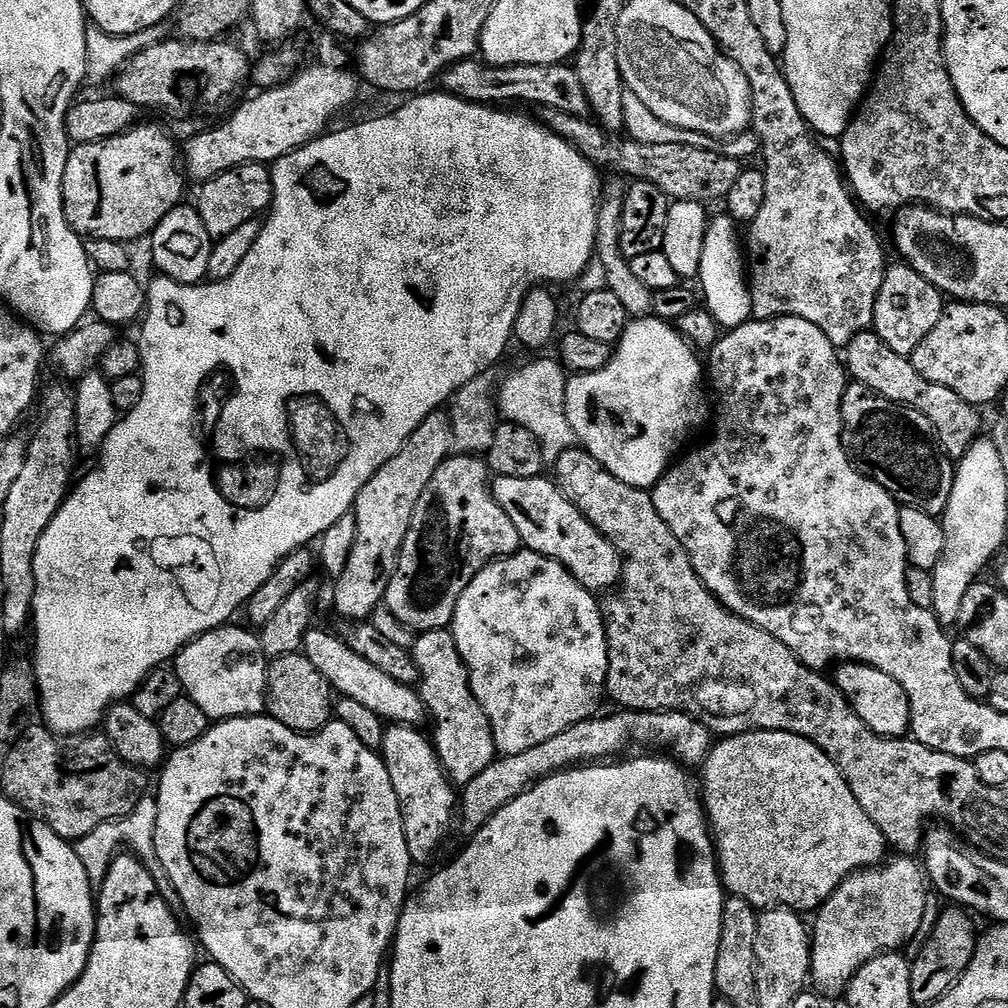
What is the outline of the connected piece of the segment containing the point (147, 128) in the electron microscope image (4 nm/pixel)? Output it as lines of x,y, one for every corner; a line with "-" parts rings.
137,123
131,130
124,131
118,136
108,137
105,140
96,140
92,144
77,144
68,153
68,161
66,162
66,174
62,182
62,194
64,195
64,213
68,219
68,224
72,227
73,232
80,233
81,237
91,239
110,239
121,242
131,242
139,236
147,237
158,226
158,222
162,222
162,218
166,218
166,214
171,208
181,207
184,196
184,180
182,175
182,164
178,159
178,144
170,135
169,129
159,128
156,124

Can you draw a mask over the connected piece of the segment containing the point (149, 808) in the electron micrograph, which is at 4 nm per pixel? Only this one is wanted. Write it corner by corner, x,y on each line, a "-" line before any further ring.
145,794
138,802
138,806
134,806
134,810
130,810
130,814
126,814
120,820
106,822
102,826
98,826
98,830
90,830
90,834
86,834
86,838
75,841
76,853
78,858
82,858
82,866
86,866
86,874
90,878
92,885
99,886
106,878
108,868
112,865
117,853
121,850
127,850
150,870
158,890
164,895
165,902
175,905
177,903
176,891
172,888
170,878
166,874
164,867
160,865
160,859
156,856
157,826
158,806
151,795

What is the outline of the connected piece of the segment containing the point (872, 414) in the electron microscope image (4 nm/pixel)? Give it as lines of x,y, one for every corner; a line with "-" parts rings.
855,382
849,383
842,398
842,442
848,451
848,457
864,475
869,476
878,486
887,490
896,503
911,506
937,518
943,517
952,493
953,461
944,455
938,447
935,432
930,422
918,410
906,408
882,398
874,390

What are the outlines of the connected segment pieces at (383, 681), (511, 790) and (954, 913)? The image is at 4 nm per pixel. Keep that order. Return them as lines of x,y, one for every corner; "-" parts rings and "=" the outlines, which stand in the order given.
319,626
308,629
304,636
302,655
318,669
318,674
330,682
333,693
340,698
354,698
366,710
372,710
378,714
378,718
388,724
407,724
409,726
420,726
425,723
426,713
424,703
419,691
413,685
403,684
395,678
389,678
383,670
377,670
362,654
354,654
350,650
347,639
331,636
323,632
=
616,710
613,716
604,715
578,722
570,726
570,730
562,730
562,734
549,738
547,742
542,742
523,754
497,755
490,766
486,766
486,770
478,774
478,778
470,778
470,782
463,785
458,796
458,824
468,834
474,834
491,816
498,814
502,806
514,802
514,798
528,791
538,781
545,780
555,772
563,772
566,768
587,766
593,762
619,757
616,756
619,752
624,752
635,744
640,750
659,750
685,768
696,770
703,765
704,759
708,757
708,749
714,743
713,733
709,732
708,727
684,712
=
948,906
941,911
938,922
928,941
922,946
918,958
911,961
910,994
913,1005
931,1006
956,985
958,978
962,978
976,953
978,931
976,932
975,926
972,925
971,918
973,919
959,906

